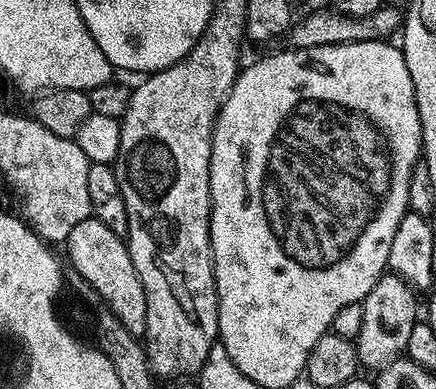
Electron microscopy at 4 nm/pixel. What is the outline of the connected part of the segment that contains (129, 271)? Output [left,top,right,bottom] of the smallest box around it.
[63,218,147,338]

